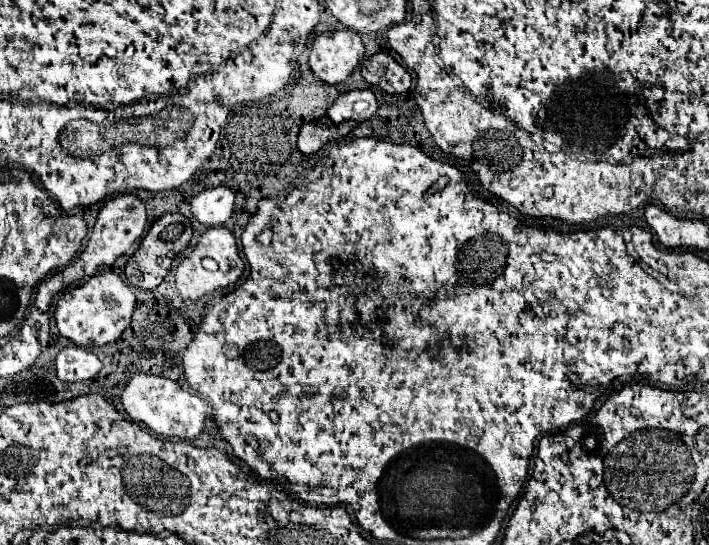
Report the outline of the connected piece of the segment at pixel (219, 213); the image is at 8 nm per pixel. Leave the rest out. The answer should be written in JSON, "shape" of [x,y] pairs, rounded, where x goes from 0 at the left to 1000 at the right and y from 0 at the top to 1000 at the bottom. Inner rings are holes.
{"shape":[[[306,341],[283,352],[269,367],[272,396],[289,415],[317,411],[331,385],[331,352],[320,341]]]}

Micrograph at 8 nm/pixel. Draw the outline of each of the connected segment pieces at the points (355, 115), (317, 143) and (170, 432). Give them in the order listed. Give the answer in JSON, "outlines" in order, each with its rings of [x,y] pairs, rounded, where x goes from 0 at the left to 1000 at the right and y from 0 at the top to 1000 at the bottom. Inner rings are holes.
{"outlines":[[[[495,165],[470,187],[470,194],[461,202],[461,213],[472,228],[484,220],[512,224],[512,220],[520,220],[532,206],[532,198],[535,191],[523,165]]],[[[433,224],[425,242],[422,242],[422,257],[419,257],[419,268],[427,283],[444,283],[447,275],[453,275],[456,264],[467,261],[470,257],[470,235],[467,228],[441,228],[441,224]]],[[[207,686],[188,690],[173,716],[171,741],[188,774],[205,774],[221,800],[267,807],[289,789],[292,774],[289,734],[258,716],[252,705],[230,690],[207,690]]]]}

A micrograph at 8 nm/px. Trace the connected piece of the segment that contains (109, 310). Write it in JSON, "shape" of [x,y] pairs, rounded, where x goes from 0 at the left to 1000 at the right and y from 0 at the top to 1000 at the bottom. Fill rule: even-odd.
{"shape":[[[148,499],[126,510],[120,521],[109,528],[92,532],[78,565],[78,591],[83,613],[97,620],[103,631],[126,639],[126,635],[145,635],[162,628],[173,606],[185,591],[185,576],[190,565],[190,539],[185,525],[165,503]]]}

